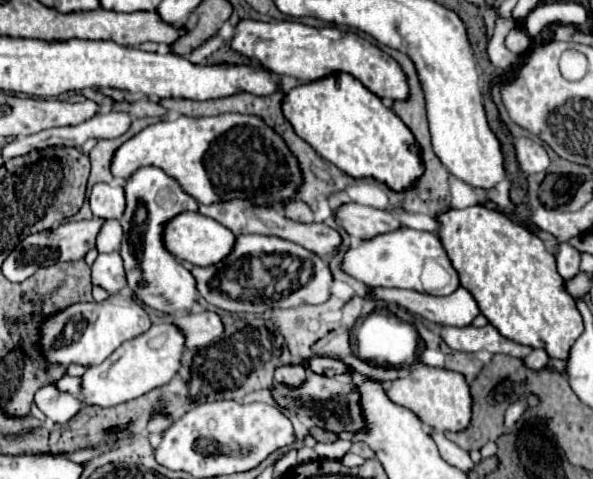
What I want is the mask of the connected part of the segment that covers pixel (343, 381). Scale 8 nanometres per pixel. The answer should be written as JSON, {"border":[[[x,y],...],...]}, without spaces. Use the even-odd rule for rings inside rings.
{"border":[[[309,372],[309,378],[301,388],[293,390],[293,388],[285,388],[285,386],[277,386],[273,390],[273,396],[275,396],[279,406],[285,406],[289,410],[309,412],[313,422],[323,430],[339,434],[341,430],[357,432],[363,428],[363,420],[361,420],[359,406],[357,406],[357,394],[355,394],[353,382],[347,374],[341,374],[339,378],[327,378],[323,374]]]}

